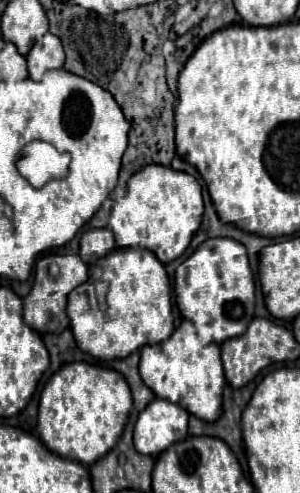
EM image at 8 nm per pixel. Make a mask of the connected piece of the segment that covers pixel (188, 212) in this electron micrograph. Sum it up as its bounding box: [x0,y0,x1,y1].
[109,164,203,264]

